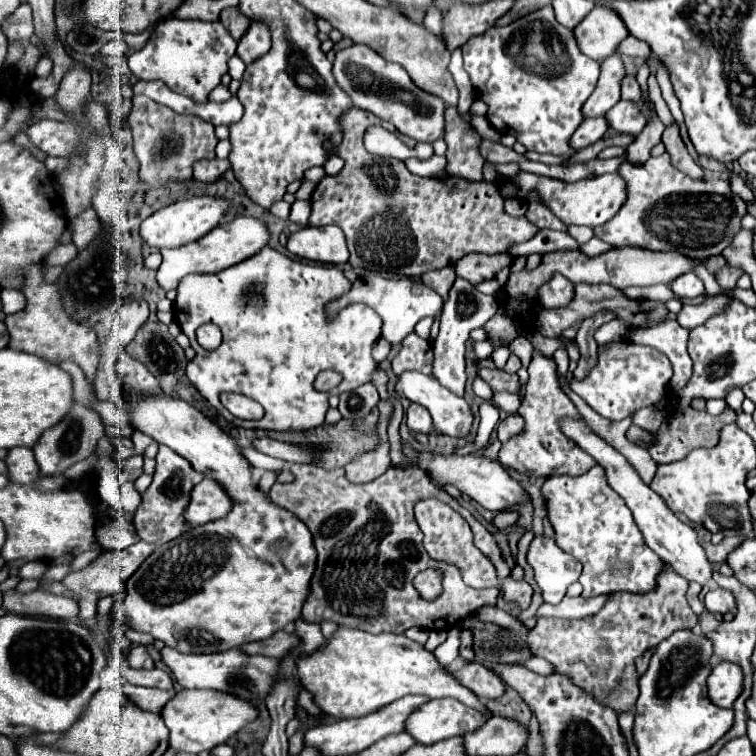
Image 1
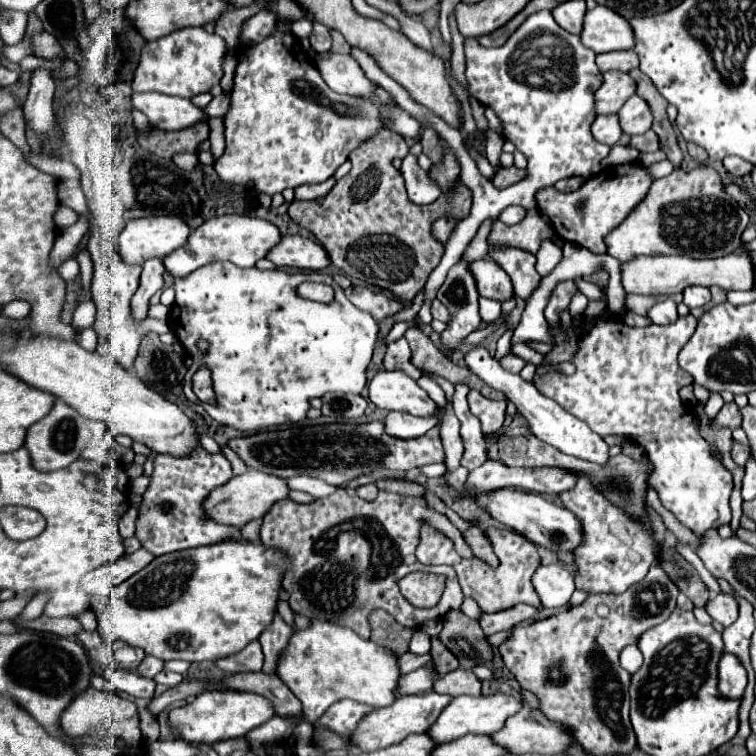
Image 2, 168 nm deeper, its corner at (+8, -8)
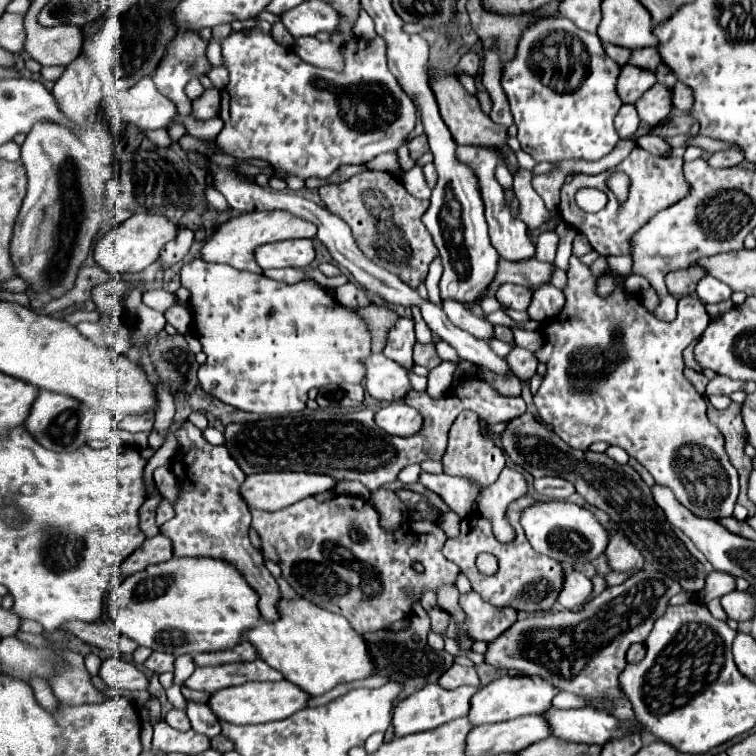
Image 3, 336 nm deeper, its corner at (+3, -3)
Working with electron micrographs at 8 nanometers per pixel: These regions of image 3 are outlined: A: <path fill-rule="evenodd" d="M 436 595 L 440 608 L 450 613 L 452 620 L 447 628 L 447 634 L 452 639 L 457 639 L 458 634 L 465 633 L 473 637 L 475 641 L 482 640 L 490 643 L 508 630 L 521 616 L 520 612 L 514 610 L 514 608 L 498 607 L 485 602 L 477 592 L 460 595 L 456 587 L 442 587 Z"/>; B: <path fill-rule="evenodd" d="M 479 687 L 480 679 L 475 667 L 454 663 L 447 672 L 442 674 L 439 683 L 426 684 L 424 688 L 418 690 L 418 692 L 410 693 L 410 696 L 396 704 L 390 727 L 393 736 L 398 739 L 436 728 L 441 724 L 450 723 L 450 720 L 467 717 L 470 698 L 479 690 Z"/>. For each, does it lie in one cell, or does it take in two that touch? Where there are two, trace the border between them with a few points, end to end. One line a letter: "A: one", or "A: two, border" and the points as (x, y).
A: two, border (460, 595), (458, 603), (466, 614), (466, 620), (458, 626), (452, 619)
B: two, border (438, 684), (445, 689), (453, 689), (465, 684), (478, 687)

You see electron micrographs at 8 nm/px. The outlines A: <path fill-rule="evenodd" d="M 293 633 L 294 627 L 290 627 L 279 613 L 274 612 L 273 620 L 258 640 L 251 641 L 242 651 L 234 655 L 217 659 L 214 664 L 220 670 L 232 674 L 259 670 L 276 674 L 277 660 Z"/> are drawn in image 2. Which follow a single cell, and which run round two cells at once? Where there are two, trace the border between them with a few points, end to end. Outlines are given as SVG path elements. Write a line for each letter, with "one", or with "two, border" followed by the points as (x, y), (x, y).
A: two, border (258, 640), (263, 653), (262, 669)

